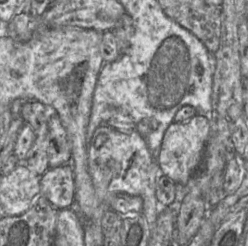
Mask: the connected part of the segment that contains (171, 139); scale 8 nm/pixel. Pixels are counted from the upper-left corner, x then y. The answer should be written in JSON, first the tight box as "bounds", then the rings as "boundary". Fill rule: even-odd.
{"bounds":[157,114,211,186],"boundary":[[[196,114],[188,121],[173,122],[166,130],[157,162],[161,174],[168,176],[178,186],[184,186],[199,168],[203,154],[211,136],[209,115]]]}

